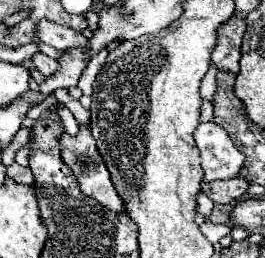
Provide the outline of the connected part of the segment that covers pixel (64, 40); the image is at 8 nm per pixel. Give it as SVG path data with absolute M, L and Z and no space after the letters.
M40 19L36 23L34 29L34 37L36 41L42 41L46 45L52 45L54 49L66 49L66 47L84 47L86 45L86 37L82 33L76 33L60 23L48 21L48 19Z

